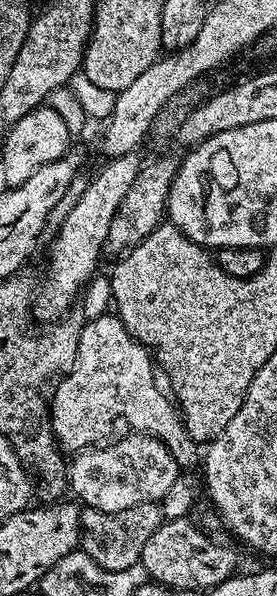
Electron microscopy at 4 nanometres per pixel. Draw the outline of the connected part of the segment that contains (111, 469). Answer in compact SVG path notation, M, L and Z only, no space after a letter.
M128 432L125 435L125 438L117 437L99 448L79 451L73 457L76 458L73 462L71 459L70 490L77 494L75 497L87 509L117 514L126 508L134 508L134 504L159 503L160 499L166 496L166 492L170 492L170 484L174 484L174 480L181 477L182 471L176 465L172 453L164 447L164 443L159 442L157 438L152 438L149 434Z

